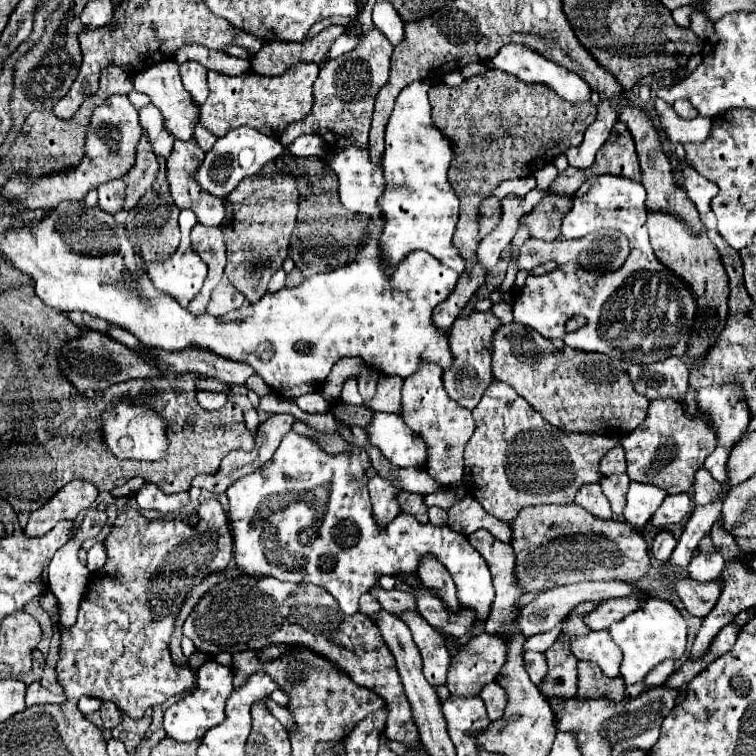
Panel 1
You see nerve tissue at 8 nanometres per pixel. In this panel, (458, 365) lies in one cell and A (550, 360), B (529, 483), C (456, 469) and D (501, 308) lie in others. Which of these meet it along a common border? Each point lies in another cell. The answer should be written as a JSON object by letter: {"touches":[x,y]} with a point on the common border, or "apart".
{"A":{"touches":[490,351]},"B":{"touches":[482,394]},"C":{"touches":[450,396]},"D":{"touches":[496,316]}}

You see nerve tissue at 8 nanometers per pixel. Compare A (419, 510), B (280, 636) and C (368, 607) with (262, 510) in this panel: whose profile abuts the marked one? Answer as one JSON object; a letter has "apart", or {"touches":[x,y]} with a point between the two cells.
{"A":{"touches":[415,517]},"B":{"touches":[306,582]},"C":{"touches":[358,600]}}

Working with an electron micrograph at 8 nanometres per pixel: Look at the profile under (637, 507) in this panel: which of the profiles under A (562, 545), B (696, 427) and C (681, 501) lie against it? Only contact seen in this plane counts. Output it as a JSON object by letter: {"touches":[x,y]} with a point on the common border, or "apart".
{"A":{"touches":[632,525]},"B":{"touches":[650,484]},"C":{"touches":[660,503]}}

